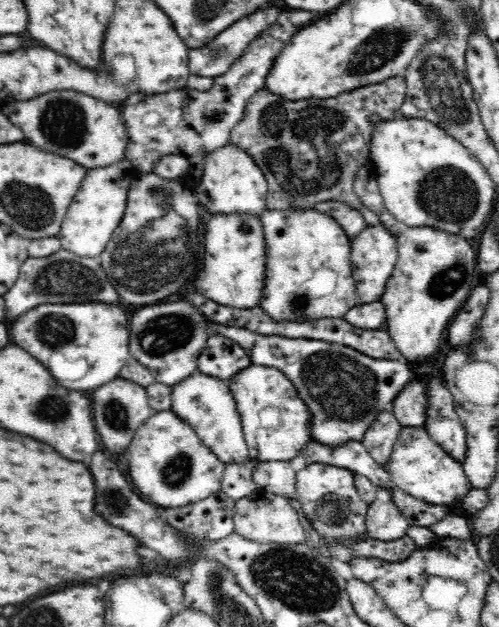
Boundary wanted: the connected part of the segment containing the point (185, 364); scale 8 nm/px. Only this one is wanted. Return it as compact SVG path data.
M182 299L145 306L131 317L131 357L147 368L157 382L175 385L197 371L200 351L211 335L206 327L207 322L209 319L198 307Z

